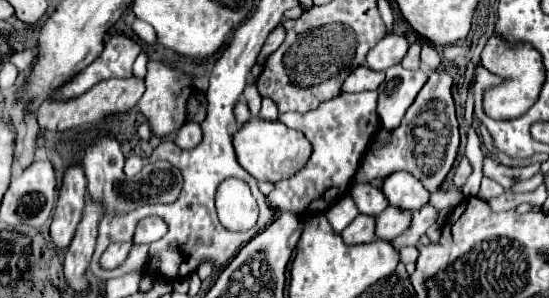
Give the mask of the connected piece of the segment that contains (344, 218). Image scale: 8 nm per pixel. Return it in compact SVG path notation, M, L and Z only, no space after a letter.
M351 193L343 195L339 201L335 201L333 207L327 209L329 223L333 225L333 229L335 229L337 233L341 233L357 215L359 215L359 209L357 209Z

